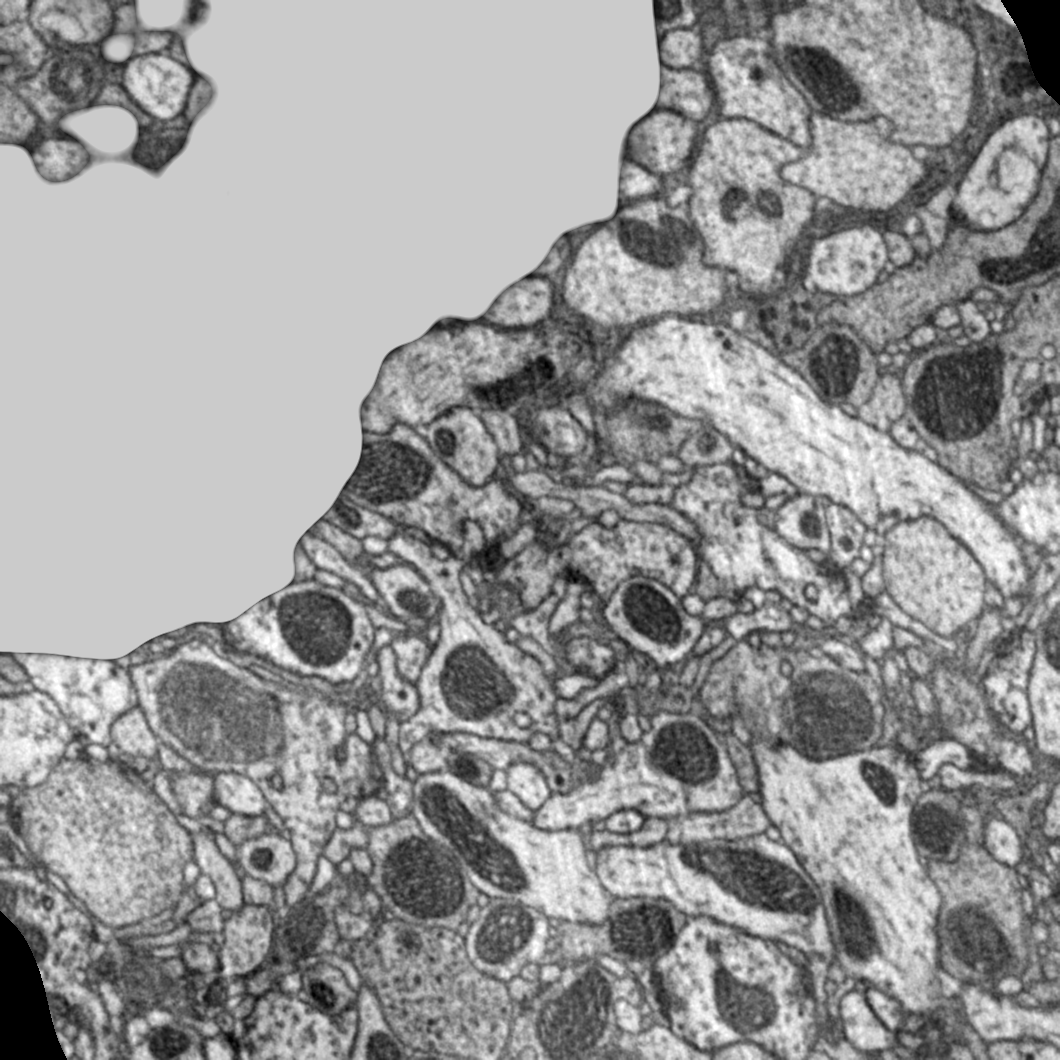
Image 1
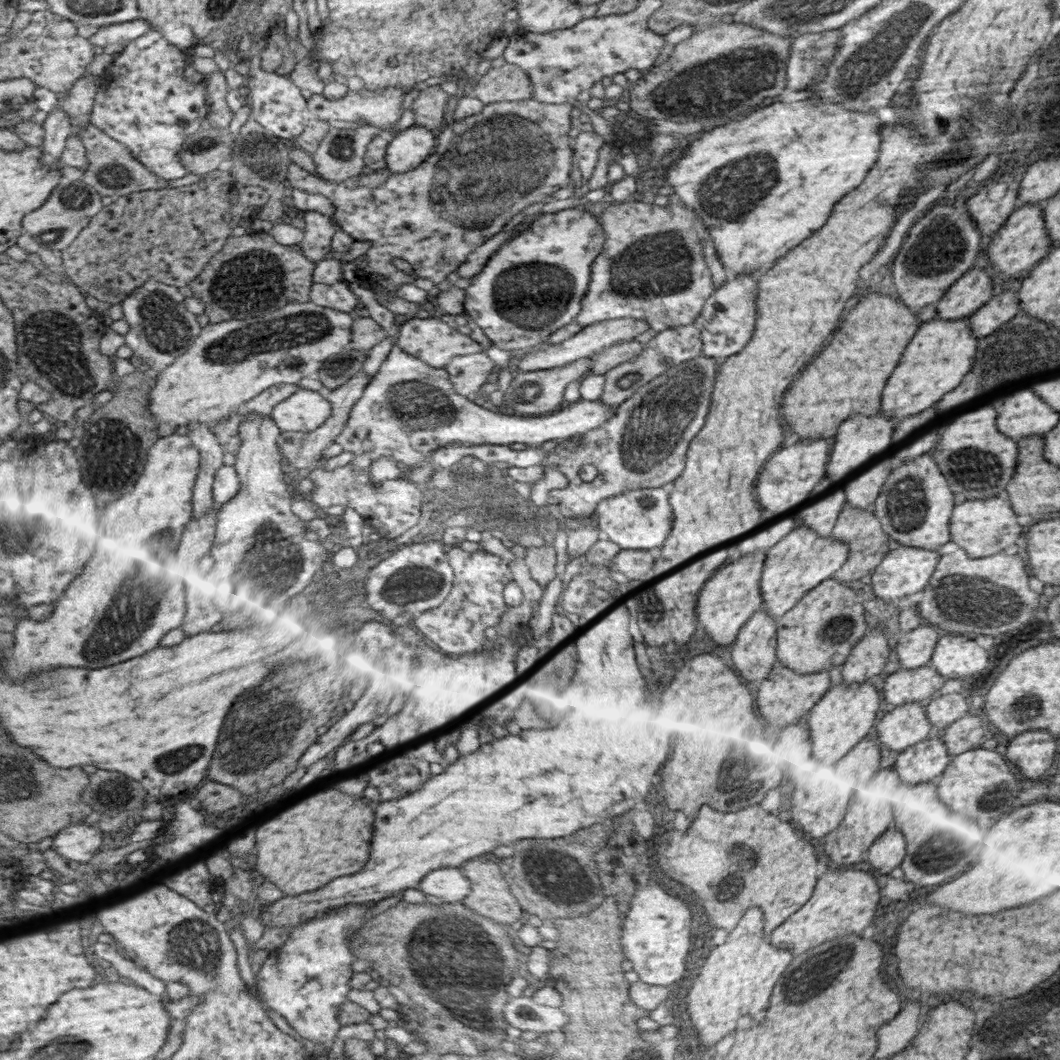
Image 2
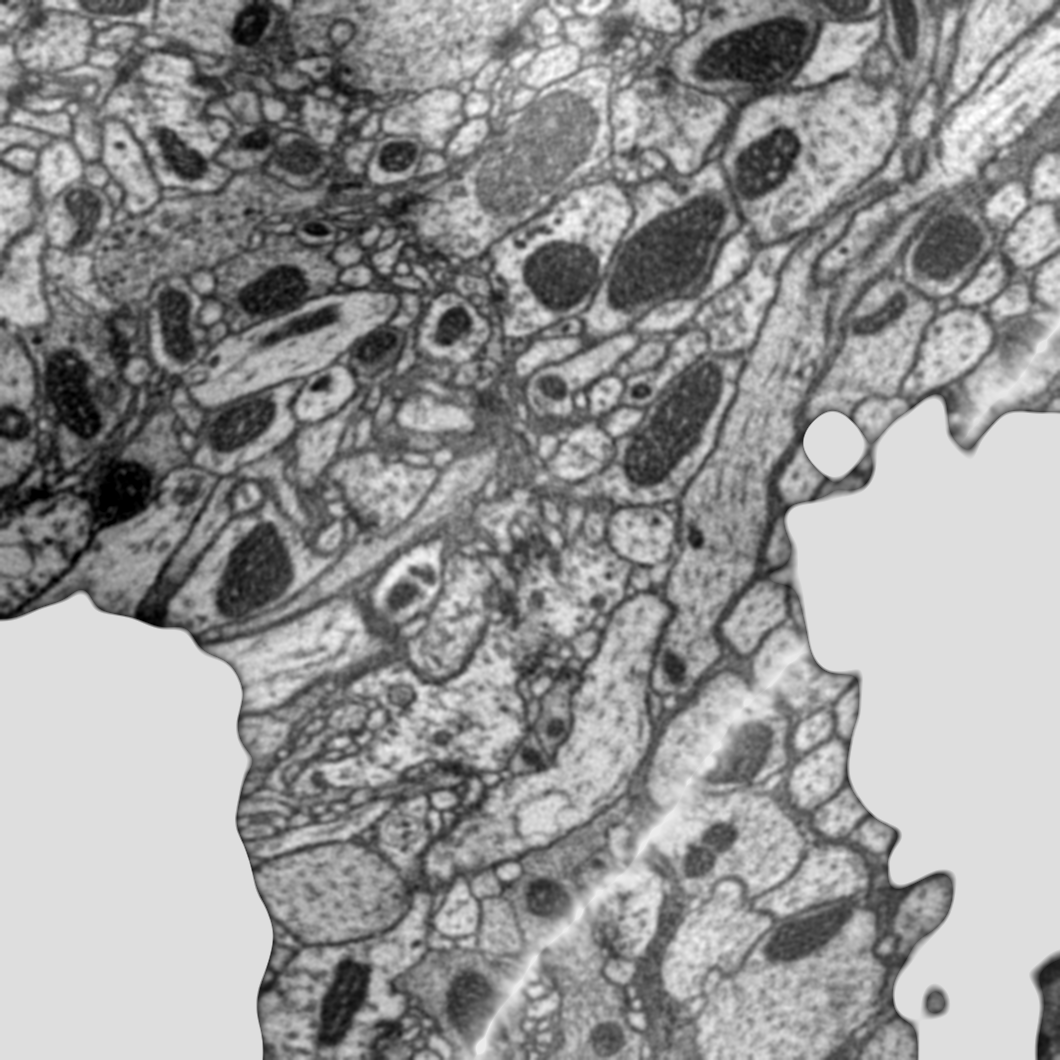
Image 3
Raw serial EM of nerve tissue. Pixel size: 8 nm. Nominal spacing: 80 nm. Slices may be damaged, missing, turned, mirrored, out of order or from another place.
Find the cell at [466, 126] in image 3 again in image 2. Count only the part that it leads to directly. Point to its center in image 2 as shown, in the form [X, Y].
[409, 148]

